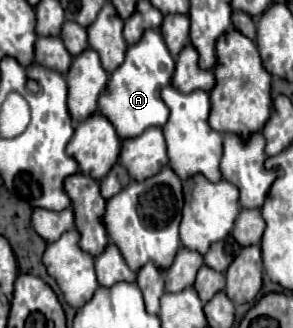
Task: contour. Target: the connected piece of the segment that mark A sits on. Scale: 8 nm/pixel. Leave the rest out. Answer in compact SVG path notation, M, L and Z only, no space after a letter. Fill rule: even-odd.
M146 30L146 34L142 34L142 38L134 46L128 46L122 66L118 66L110 74L110 86L106 86L106 94L98 98L100 112L118 130L118 136L122 140L136 138L146 128L166 124L168 106L160 98L160 88L170 84L172 74L174 74L174 58L166 50L164 38L158 30Z

